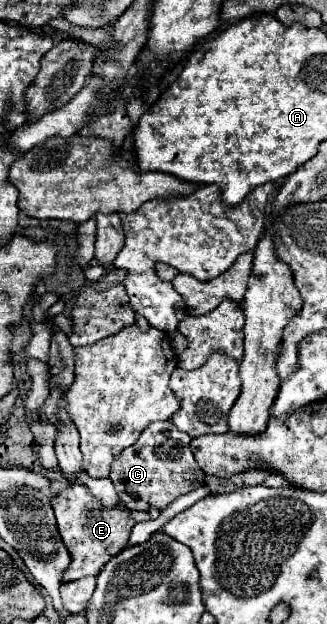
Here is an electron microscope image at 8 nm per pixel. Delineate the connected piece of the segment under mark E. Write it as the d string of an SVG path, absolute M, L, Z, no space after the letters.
M73 484L71 488L55 496L53 510L59 534L73 556L73 562L63 576L63 582L79 580L85 576L97 576L103 570L103 566L127 546L131 528L135 526L135 520L129 518L129 510L125 506L103 508L103 504L99 504L99 500L95 500L91 492L87 492L87 488L79 484Z

